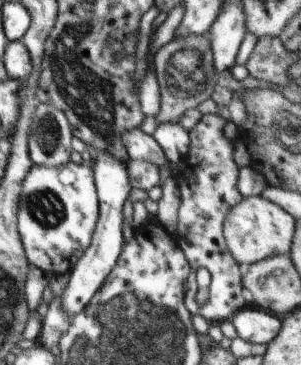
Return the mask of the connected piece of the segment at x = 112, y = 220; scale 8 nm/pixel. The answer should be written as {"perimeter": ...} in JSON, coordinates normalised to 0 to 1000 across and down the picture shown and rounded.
{"perimeter":[[[329,414],[312,438],[309,485],[329,545],[329,600],[296,682],[256,715],[243,742],[233,742],[229,775],[209,800],[203,819],[203,847],[229,863],[233,871],[276,858],[276,847],[296,836],[296,827],[316,819],[316,803],[342,781],[349,762],[389,721],[412,671],[409,655],[409,564],[422,542],[432,540],[442,507],[429,501],[429,468],[422,447],[382,436],[355,414]]]}

